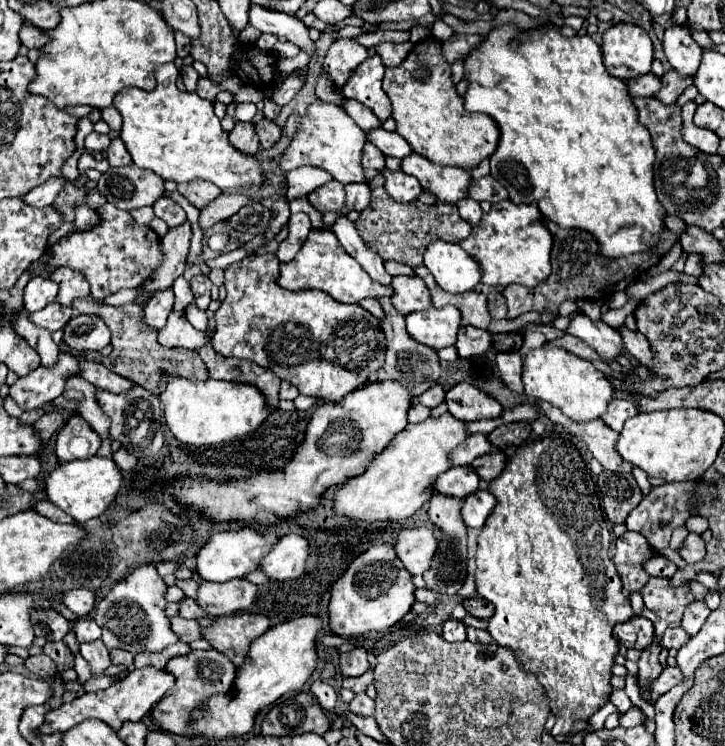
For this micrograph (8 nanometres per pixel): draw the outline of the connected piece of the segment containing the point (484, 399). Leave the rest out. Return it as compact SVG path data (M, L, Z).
M469 383L453 385L445 393L445 403L449 413L461 421L495 419L503 411L503 407L493 397L489 397L487 393L479 391Z

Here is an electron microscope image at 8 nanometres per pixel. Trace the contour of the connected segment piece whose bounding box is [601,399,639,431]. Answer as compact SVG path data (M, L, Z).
M615 399L615 401L611 401L611 409L607 409L607 413L605 413L601 419L603 419L611 429L621 431L621 429L623 429L623 423L625 423L629 417L637 415L637 413L639 413L639 411L637 411L637 407L635 407L633 401Z

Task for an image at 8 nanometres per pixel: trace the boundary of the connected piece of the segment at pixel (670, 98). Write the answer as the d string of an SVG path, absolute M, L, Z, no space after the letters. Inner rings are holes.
M669 71L661 77L661 89L659 89L659 93L655 93L655 99L663 101L665 105L671 105L677 101L681 91L689 85L693 85L693 81L689 81L689 79L681 81L681 77L675 71Z

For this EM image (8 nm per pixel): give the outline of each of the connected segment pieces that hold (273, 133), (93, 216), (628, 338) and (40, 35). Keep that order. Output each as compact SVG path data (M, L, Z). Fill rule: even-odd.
M261 119L255 125L255 133L257 133L259 141L261 141L261 149L273 147L273 143L281 137L281 129L273 121L269 121L269 119Z
M87 205L77 207L77 217L75 217L75 221L73 221L73 231L93 229L95 225L99 225L99 215L97 215L97 211L89 209Z
M621 325L619 333L621 333L623 343L627 345L627 353L631 357L635 357L637 361L643 361L643 365L649 365L653 361L653 353L649 349L649 343L639 331L629 331L625 325Z
M25 23L23 25L23 31L19 33L19 39L21 39L21 45L25 45L27 49L41 49L45 43L47 43L47 37L41 29Z

